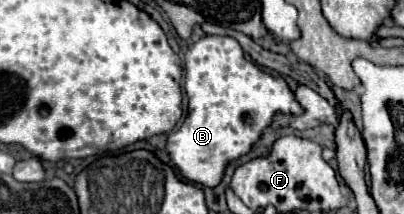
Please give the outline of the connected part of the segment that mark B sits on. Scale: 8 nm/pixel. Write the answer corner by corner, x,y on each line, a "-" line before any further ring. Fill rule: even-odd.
206,35
206,37
198,39
198,41
186,51
186,55
184,55
184,89
186,89
186,95
188,95
188,115
186,115
186,119
184,119
184,122
180,125
180,129
177,129
176,132
167,133
166,153
168,153
170,161
178,167
178,171
180,171
180,175
182,175
184,179
188,179
188,181
192,181
192,183
196,183
196,185
202,185
202,187
210,187
210,189
214,189
214,187
220,185
226,167
228,167
234,159
244,157
244,155
252,149
252,145
254,145
256,141
260,141
264,129
268,129
268,127
274,123
276,113
288,113
288,115
302,115
302,113
304,113
304,109
302,109
300,103
296,101
296,97
294,97
294,93
290,91
288,83
284,81
284,77
274,77
274,75
270,75
266,69
262,69
260,65
256,65
254,61
246,61
244,51
240,49
238,41
232,39
232,37
212,37
212,35

